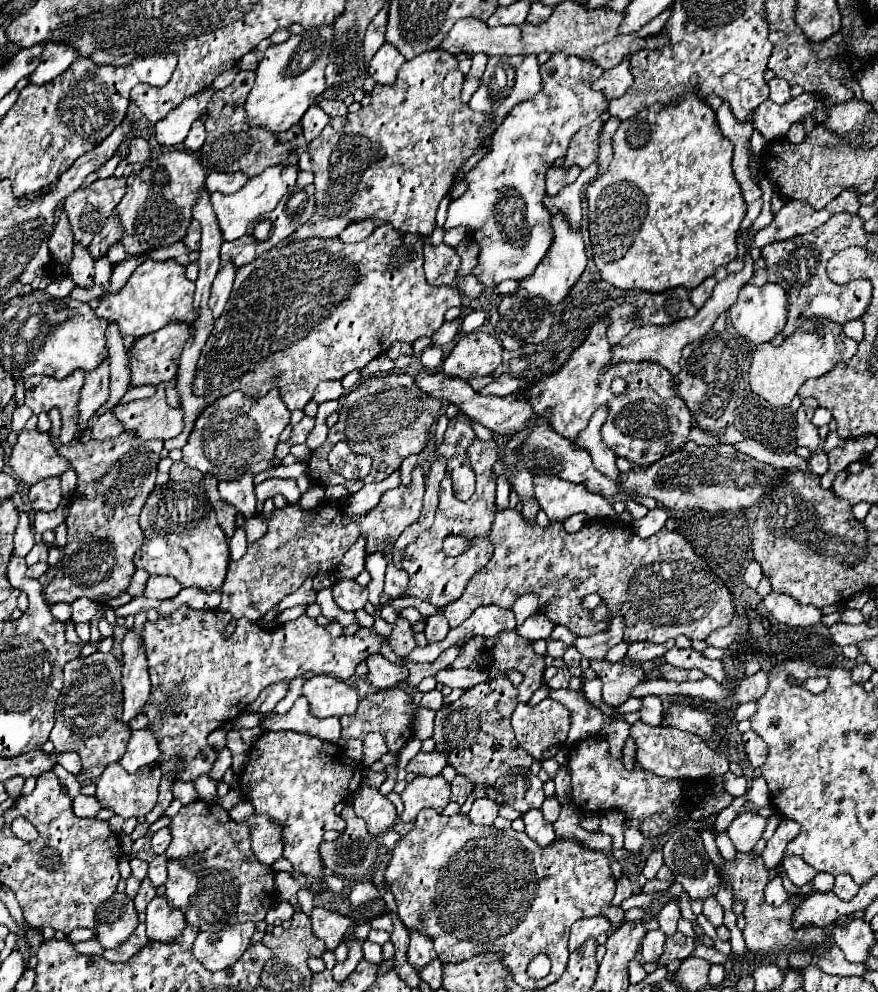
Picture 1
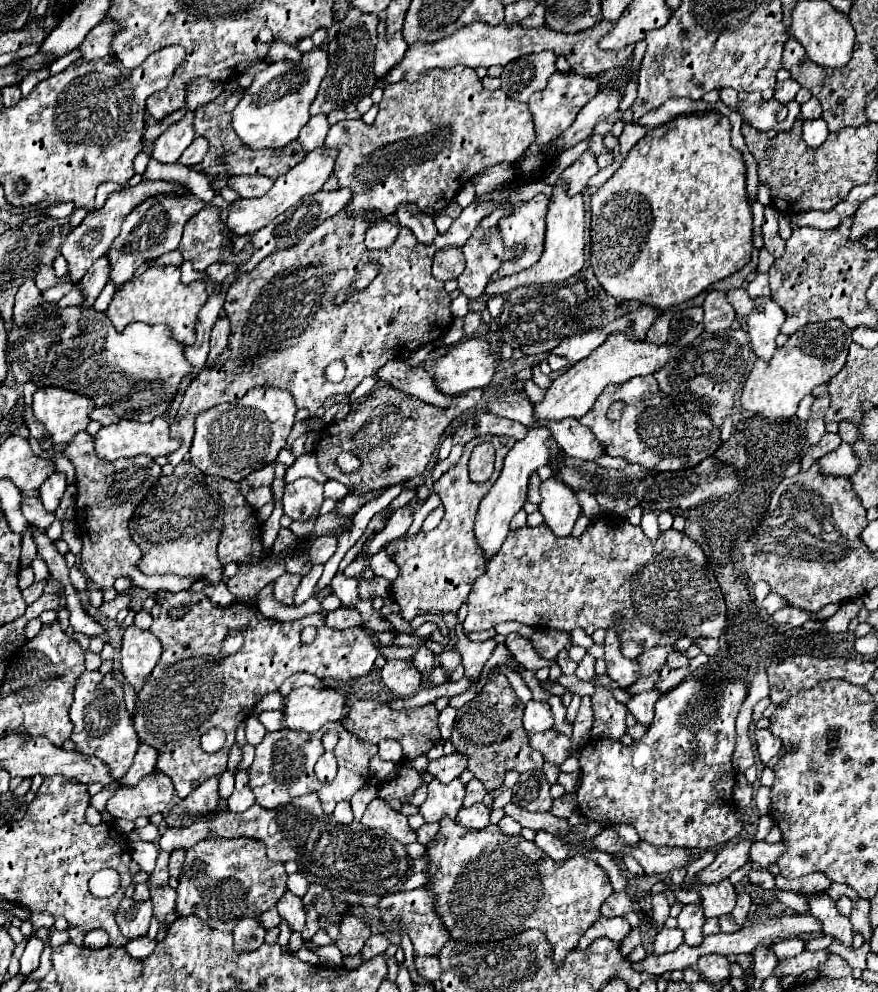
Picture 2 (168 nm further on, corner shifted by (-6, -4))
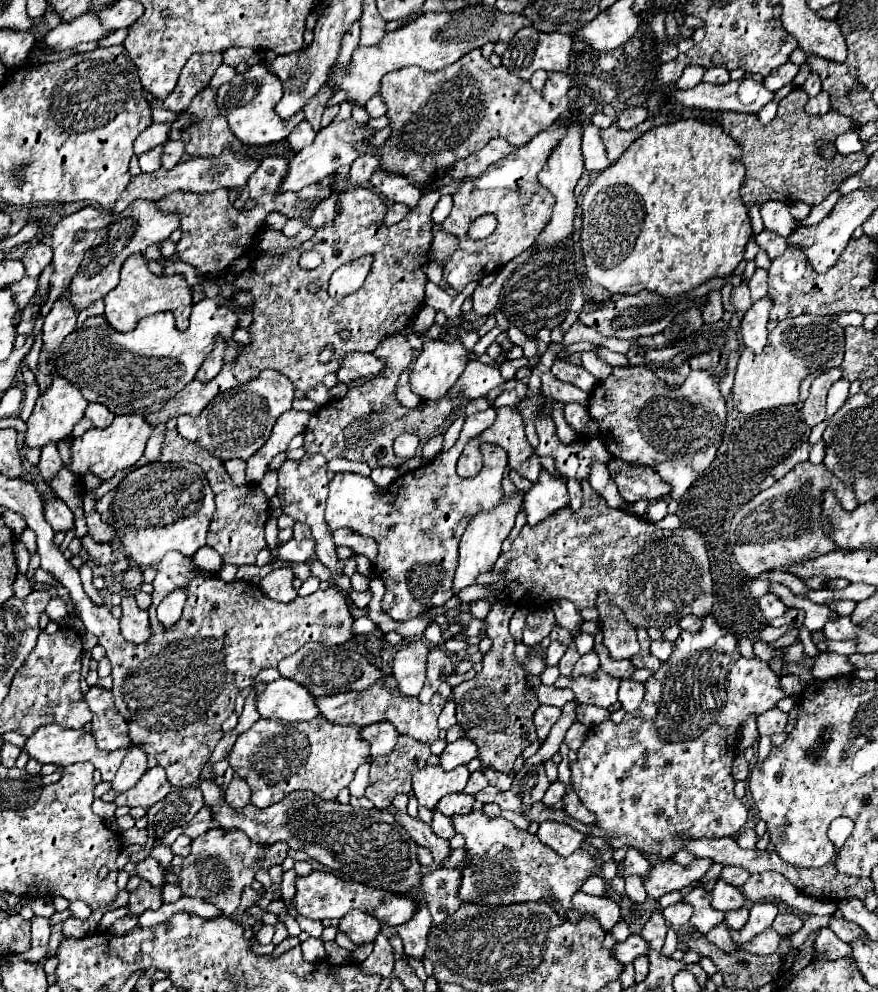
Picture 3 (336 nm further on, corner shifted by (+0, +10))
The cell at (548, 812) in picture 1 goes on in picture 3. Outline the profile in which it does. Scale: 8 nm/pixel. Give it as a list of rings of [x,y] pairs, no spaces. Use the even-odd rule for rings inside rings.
[[[553,782],[551,786],[549,786],[549,790],[545,792],[545,796],[543,796],[543,804],[547,804],[547,806],[555,806],[561,798],[563,798],[563,794],[565,794],[565,784],[563,782]]]

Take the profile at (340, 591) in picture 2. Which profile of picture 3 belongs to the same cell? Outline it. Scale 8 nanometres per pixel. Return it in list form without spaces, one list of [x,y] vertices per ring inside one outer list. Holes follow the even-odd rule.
[[[323,454],[315,456],[303,456],[301,460],[285,460],[279,468],[279,488],[277,496],[281,500],[281,508],[287,516],[291,516],[295,522],[305,522],[313,530],[315,538],[315,554],[317,558],[331,570],[339,572],[341,564],[335,554],[335,542],[331,536],[331,530],[327,528],[327,522],[323,520],[325,512],[325,500],[329,492],[329,478],[327,478],[327,460]]]

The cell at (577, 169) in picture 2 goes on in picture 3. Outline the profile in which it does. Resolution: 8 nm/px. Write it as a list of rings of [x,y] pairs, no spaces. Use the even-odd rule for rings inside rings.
[[[589,124],[583,130],[583,158],[587,172],[603,172],[611,166],[605,144],[601,140],[601,128],[595,124]]]

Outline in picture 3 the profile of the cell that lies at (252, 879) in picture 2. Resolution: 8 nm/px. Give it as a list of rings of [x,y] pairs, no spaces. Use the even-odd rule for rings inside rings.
[[[209,830],[203,836],[197,836],[191,844],[191,854],[181,864],[181,890],[185,896],[203,898],[205,902],[215,904],[225,916],[231,916],[235,908],[239,906],[239,896],[245,886],[251,886],[255,880],[255,872],[259,868],[269,870],[273,864],[281,864],[287,856],[289,846],[285,842],[271,844],[267,850],[261,844],[251,842],[241,830]],[[259,856],[265,858],[261,862],[255,862]]]

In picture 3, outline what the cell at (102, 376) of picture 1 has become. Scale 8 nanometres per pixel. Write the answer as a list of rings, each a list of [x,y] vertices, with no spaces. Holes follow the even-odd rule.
[[[89,404],[85,416],[93,422],[95,428],[107,428],[115,418],[115,414],[111,414],[103,404]]]

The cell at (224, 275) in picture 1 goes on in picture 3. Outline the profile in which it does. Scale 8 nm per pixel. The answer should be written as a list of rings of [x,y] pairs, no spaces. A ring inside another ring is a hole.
[[[217,340],[217,342],[215,342],[213,352],[205,358],[205,362],[201,364],[201,368],[199,368],[197,376],[195,376],[199,382],[213,380],[213,378],[219,374],[221,366],[223,366],[223,350],[225,350],[225,346],[227,346],[227,344],[225,344],[223,340]]]

